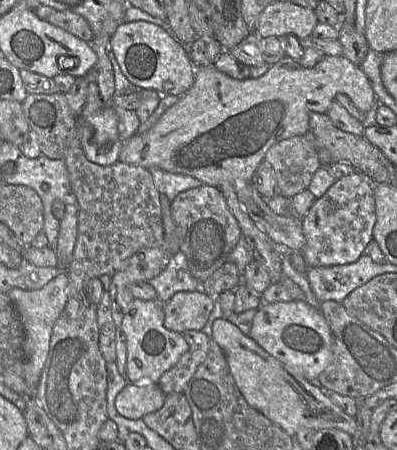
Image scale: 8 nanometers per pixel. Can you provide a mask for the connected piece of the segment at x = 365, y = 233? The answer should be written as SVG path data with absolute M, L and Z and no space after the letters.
M356 170L339 178L323 196L317 198L303 217L305 245L301 254L308 267L350 264L364 253L372 240L376 222L376 185L373 179Z

